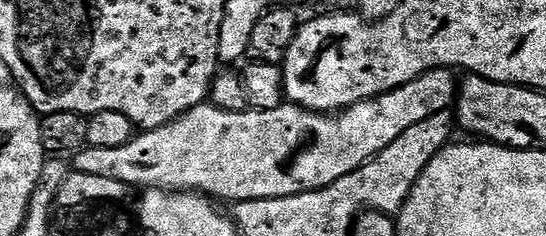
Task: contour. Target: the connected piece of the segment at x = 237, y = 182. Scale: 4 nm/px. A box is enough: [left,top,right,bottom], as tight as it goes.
[73,68,460,202]

